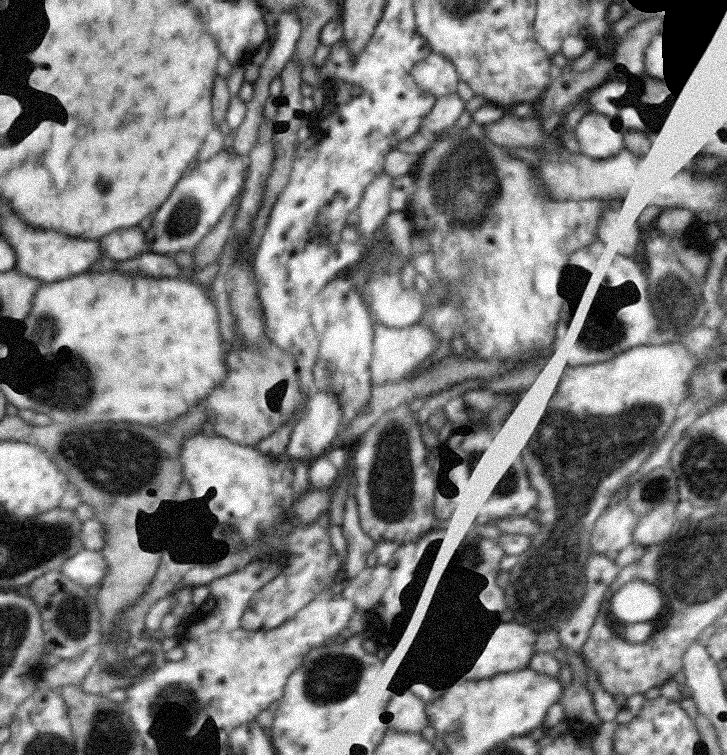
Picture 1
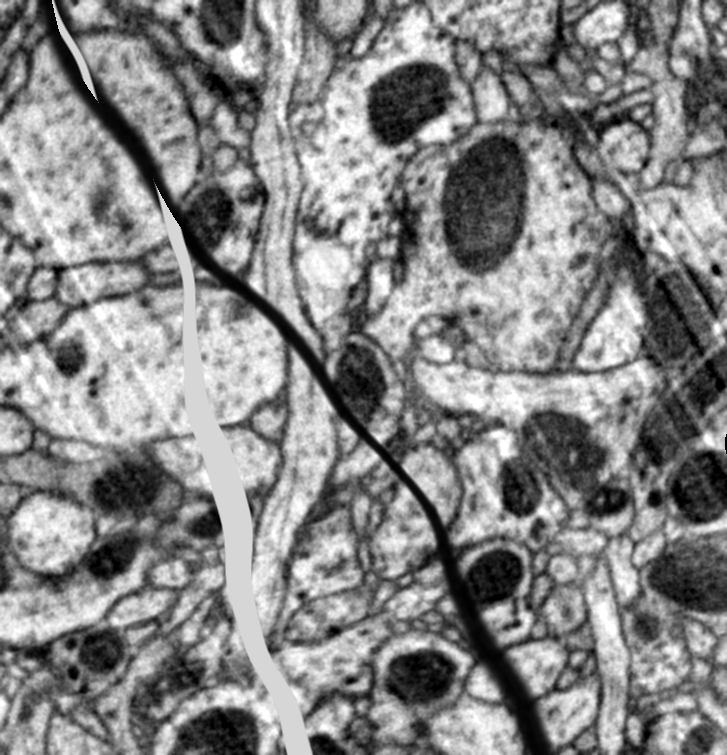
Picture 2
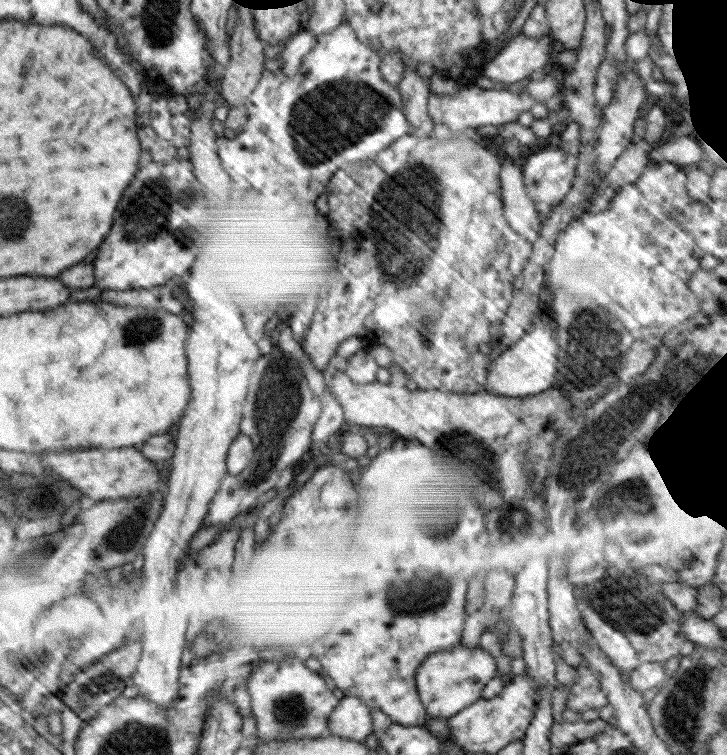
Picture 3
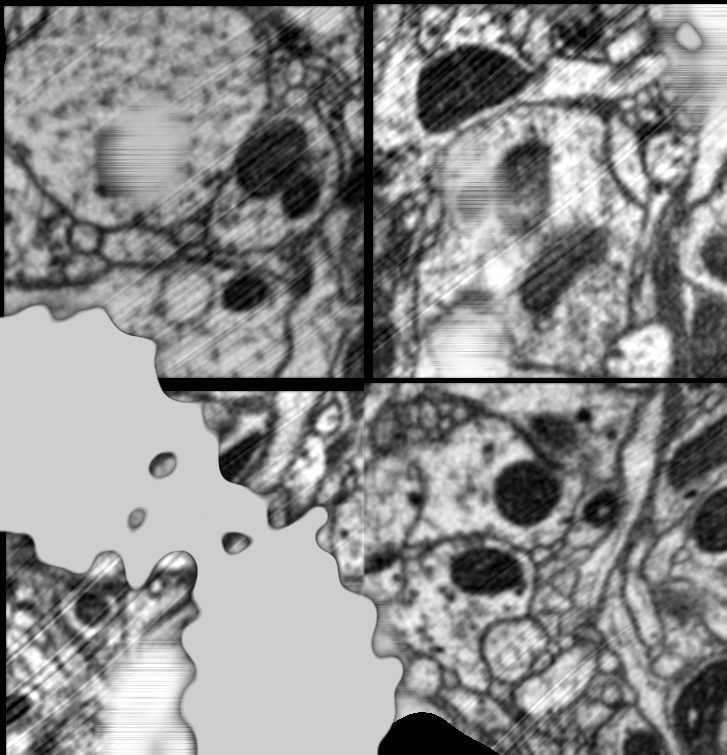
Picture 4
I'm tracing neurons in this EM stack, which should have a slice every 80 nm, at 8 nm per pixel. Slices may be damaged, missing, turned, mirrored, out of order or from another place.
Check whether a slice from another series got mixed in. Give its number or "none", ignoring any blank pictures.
none

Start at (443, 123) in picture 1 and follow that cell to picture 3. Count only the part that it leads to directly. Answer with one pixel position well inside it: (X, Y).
(416, 92)

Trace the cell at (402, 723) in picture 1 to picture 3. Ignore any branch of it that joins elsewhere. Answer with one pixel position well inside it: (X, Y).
(353, 720)

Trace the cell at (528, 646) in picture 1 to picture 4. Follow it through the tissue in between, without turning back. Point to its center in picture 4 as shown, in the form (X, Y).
(511, 652)

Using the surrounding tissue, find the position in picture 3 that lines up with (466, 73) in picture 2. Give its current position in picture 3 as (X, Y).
(390, 95)

